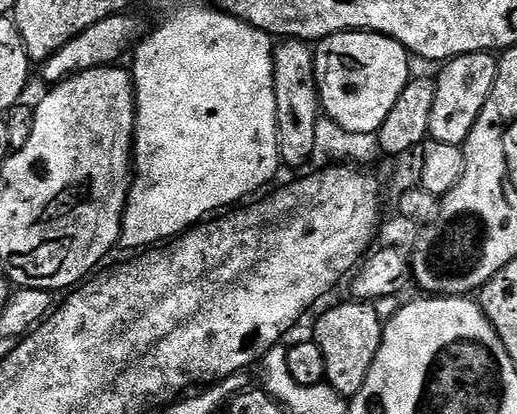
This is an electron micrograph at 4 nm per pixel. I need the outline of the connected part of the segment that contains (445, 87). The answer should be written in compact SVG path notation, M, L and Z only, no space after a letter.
M486 51L465 53L461 57L446 60L442 64L443 72L435 79L433 113L429 113L430 138L441 141L445 145L457 145L458 147L466 143L493 89L498 68L496 56Z

